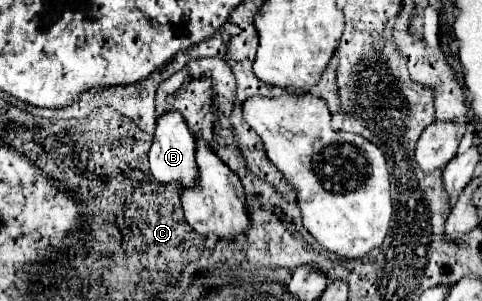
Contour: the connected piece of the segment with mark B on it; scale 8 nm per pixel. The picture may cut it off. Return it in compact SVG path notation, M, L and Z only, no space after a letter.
M168 110L156 118L154 142L148 156L150 156L150 172L158 182L164 184L176 182L178 186L184 188L194 184L194 180L198 180L198 172L194 164L194 136L190 134L184 116L178 110Z

